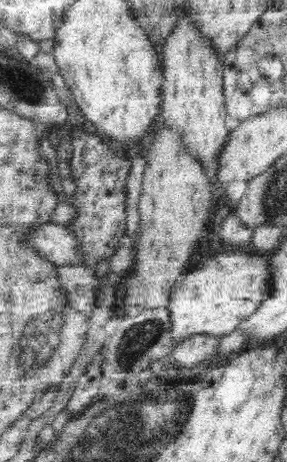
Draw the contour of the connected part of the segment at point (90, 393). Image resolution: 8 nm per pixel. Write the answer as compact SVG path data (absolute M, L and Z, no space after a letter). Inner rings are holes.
M97 358L88 365L88 371L76 382L74 393L65 405L69 418L74 418L74 415L84 411L96 399L102 381L99 365L100 361Z

